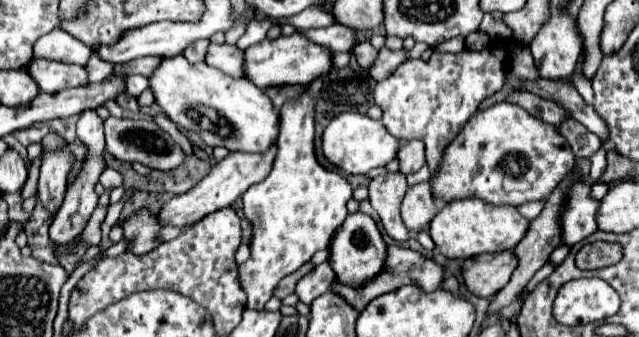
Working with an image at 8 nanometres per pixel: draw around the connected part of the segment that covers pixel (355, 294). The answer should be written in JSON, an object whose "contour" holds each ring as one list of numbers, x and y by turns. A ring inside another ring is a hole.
{"contour":[[387,246,385,266,383,266,383,270,377,276,373,276,369,282,365,282,359,288,345,286,345,284,339,284,335,280,331,290,335,294,341,294,341,298,345,298,345,302,349,302,357,312,361,312,373,298,377,298,377,296,381,296,385,292,393,292,393,290,397,290,401,286,407,286,407,284,415,284,415,286,419,286,425,292,433,292,433,290,437,290,441,286,441,282,443,282,443,268,439,264,435,264,433,260,421,256,419,252,405,250,405,248,399,248,399,246]]}

